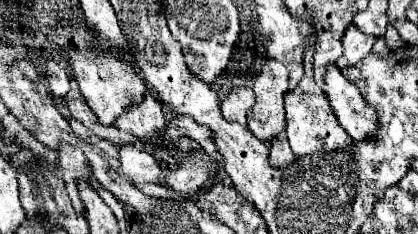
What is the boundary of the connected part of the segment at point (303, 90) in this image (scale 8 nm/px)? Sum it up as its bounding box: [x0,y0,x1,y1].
[284,45,352,157]

